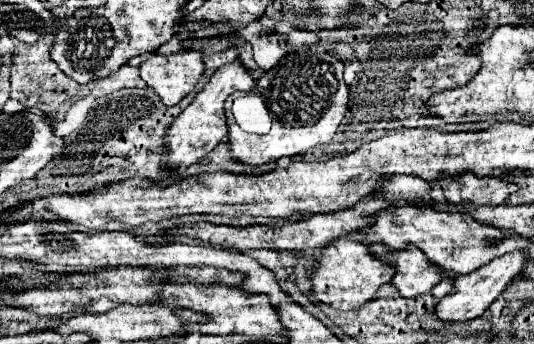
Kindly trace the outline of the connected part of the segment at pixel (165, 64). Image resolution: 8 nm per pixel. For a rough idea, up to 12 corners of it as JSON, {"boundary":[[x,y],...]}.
{"boundary":[[199,50],[145,60],[139,74],[175,106],[205,74]]}

